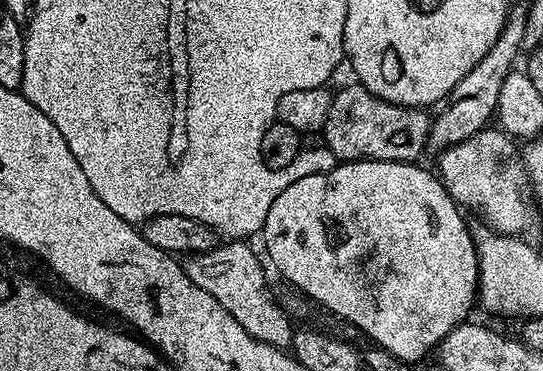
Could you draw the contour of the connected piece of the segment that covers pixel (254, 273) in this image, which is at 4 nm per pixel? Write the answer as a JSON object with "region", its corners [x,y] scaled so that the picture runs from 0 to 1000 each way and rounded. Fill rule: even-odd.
{"region":[[[440,642],[398,655],[392,674],[346,687],[333,720],[348,739],[355,771],[370,771],[378,792],[392,792],[392,803],[414,825],[418,844],[451,889],[451,900],[505,938],[534,941],[545,887],[536,884],[534,857],[510,822],[499,819],[492,801],[492,744],[484,736],[486,704],[481,690],[477,704],[475,685],[455,658],[460,655]]]}

